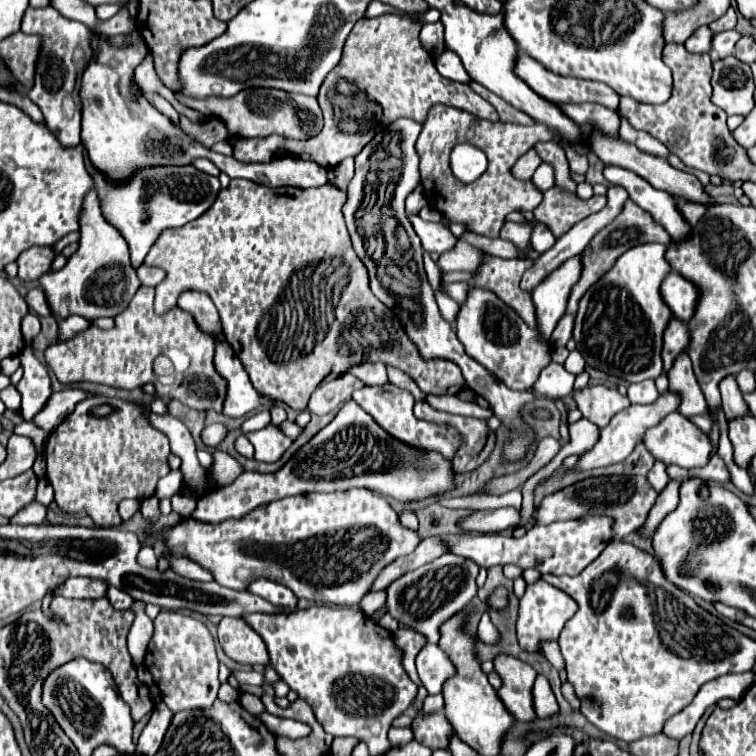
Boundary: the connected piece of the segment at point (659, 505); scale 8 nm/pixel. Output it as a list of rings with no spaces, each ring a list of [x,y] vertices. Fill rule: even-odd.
[[[669,481],[669,485],[665,487],[665,491],[659,493],[657,503],[651,507],[645,523],[641,525],[641,529],[637,533],[639,537],[649,539],[655,533],[657,525],[663,521],[663,517],[677,507],[677,503],[679,503],[679,485],[681,485],[679,481]]]

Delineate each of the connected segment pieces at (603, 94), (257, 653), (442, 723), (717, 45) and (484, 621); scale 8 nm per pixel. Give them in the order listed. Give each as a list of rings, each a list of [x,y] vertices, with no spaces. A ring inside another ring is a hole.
[[[519,55],[515,73],[533,91],[553,103],[599,103],[609,109],[617,109],[619,105],[619,95],[605,83],[555,75],[535,59],[529,59],[529,55]]]
[[[223,617],[217,625],[219,629],[219,643],[227,657],[243,665],[267,665],[269,655],[263,639],[243,621],[237,617]]]
[[[443,713],[419,715],[413,721],[415,741],[429,749],[449,749],[449,735],[455,735],[451,723]]]
[[[723,31],[723,33],[713,35],[713,43],[711,43],[713,53],[717,57],[729,57],[733,53],[733,47],[739,41],[739,37],[741,35],[737,31]]]
[[[484,612],[481,616],[477,635],[479,635],[485,643],[497,643],[497,639],[499,639],[499,631],[497,631],[495,625],[489,621],[489,615],[487,615],[487,612]]]

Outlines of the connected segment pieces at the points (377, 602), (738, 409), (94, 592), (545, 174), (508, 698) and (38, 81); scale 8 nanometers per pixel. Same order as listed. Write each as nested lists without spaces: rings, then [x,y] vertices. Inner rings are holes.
[[[371,591],[365,595],[365,599],[361,601],[361,607],[363,607],[363,613],[365,615],[373,615],[379,607],[385,605],[385,591]]]
[[[729,375],[721,381],[719,385],[721,389],[721,399],[723,399],[723,411],[727,419],[737,419],[737,417],[745,417],[749,415],[749,407],[735,383],[735,377]]]
[[[67,579],[63,589],[57,595],[63,597],[103,597],[107,591],[107,583],[103,581],[87,581],[87,579]]]
[[[541,163],[537,167],[537,171],[533,173],[533,185],[539,187],[539,191],[547,191],[555,185],[555,179],[553,179],[553,167],[547,165],[547,163]]]
[[[499,653],[493,659],[493,663],[495,663],[495,671],[503,679],[503,687],[497,691],[497,695],[501,697],[505,707],[519,721],[537,719],[533,711],[533,699],[531,699],[533,679],[537,677],[537,671],[529,663],[523,663],[521,659],[505,653]]]
[[[43,7],[43,9],[27,9],[21,23],[23,33],[37,33],[43,37],[41,55],[37,61],[37,73],[35,73],[35,85],[29,89],[27,97],[41,109],[45,117],[45,125],[51,129],[53,135],[57,135],[59,143],[63,147],[77,147],[81,143],[79,139],[79,123],[81,123],[81,75],[85,67],[89,65],[89,59],[93,57],[93,39],[97,39],[97,33],[93,33],[89,27],[85,27],[79,21],[65,19],[57,9]],[[65,99],[73,101],[73,107],[65,105]]]

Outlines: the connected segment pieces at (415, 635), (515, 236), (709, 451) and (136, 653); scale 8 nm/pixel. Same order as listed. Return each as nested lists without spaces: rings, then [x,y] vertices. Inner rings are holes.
[[[399,627],[399,631],[393,635],[395,637],[395,643],[403,649],[403,665],[405,665],[405,671],[409,673],[409,677],[421,685],[421,679],[417,675],[417,669],[415,669],[415,657],[417,653],[423,649],[423,645],[427,643],[425,635],[421,635],[419,631],[409,631],[409,627]]]
[[[507,221],[501,229],[501,237],[513,241],[517,247],[525,247],[529,243],[529,233],[531,233],[531,225],[521,225],[515,221]]]
[[[669,413],[659,425],[647,429],[643,443],[657,461],[661,461],[665,465],[679,465],[683,469],[705,467],[709,463],[709,459],[715,455],[715,445],[711,443],[709,435],[703,433],[695,423],[691,423],[689,419],[685,419],[679,413]]]
[[[135,601],[131,611],[135,613],[133,627],[129,631],[129,651],[135,665],[141,665],[145,657],[145,647],[149,645],[149,617],[145,615],[145,603]]]

